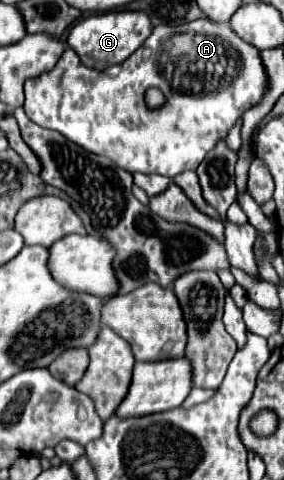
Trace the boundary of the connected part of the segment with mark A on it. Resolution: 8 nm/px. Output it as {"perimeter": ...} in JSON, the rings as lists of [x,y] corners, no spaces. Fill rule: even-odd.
{"perimeter":[[[198,18],[180,26],[156,26],[150,38],[128,60],[100,72],[86,68],[76,52],[66,46],[50,72],[24,82],[26,114],[32,122],[60,132],[66,140],[92,154],[110,158],[128,172],[162,174],[168,178],[184,170],[196,170],[204,156],[228,136],[228,130],[236,126],[242,114],[262,102],[268,88],[268,72],[260,50],[240,40],[228,24],[208,18]],[[152,86],[160,88],[166,96],[166,102],[158,108],[150,108],[144,100],[146,90]]]}

